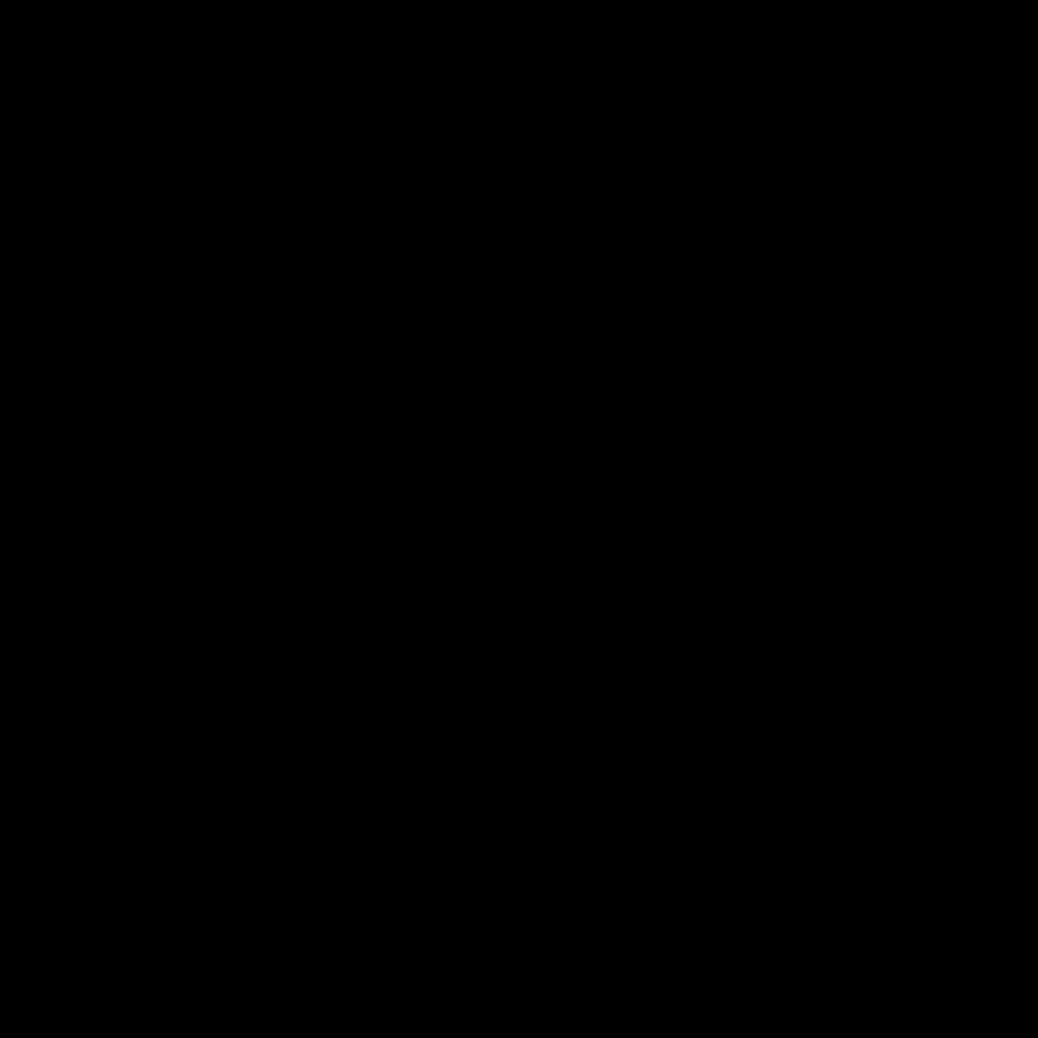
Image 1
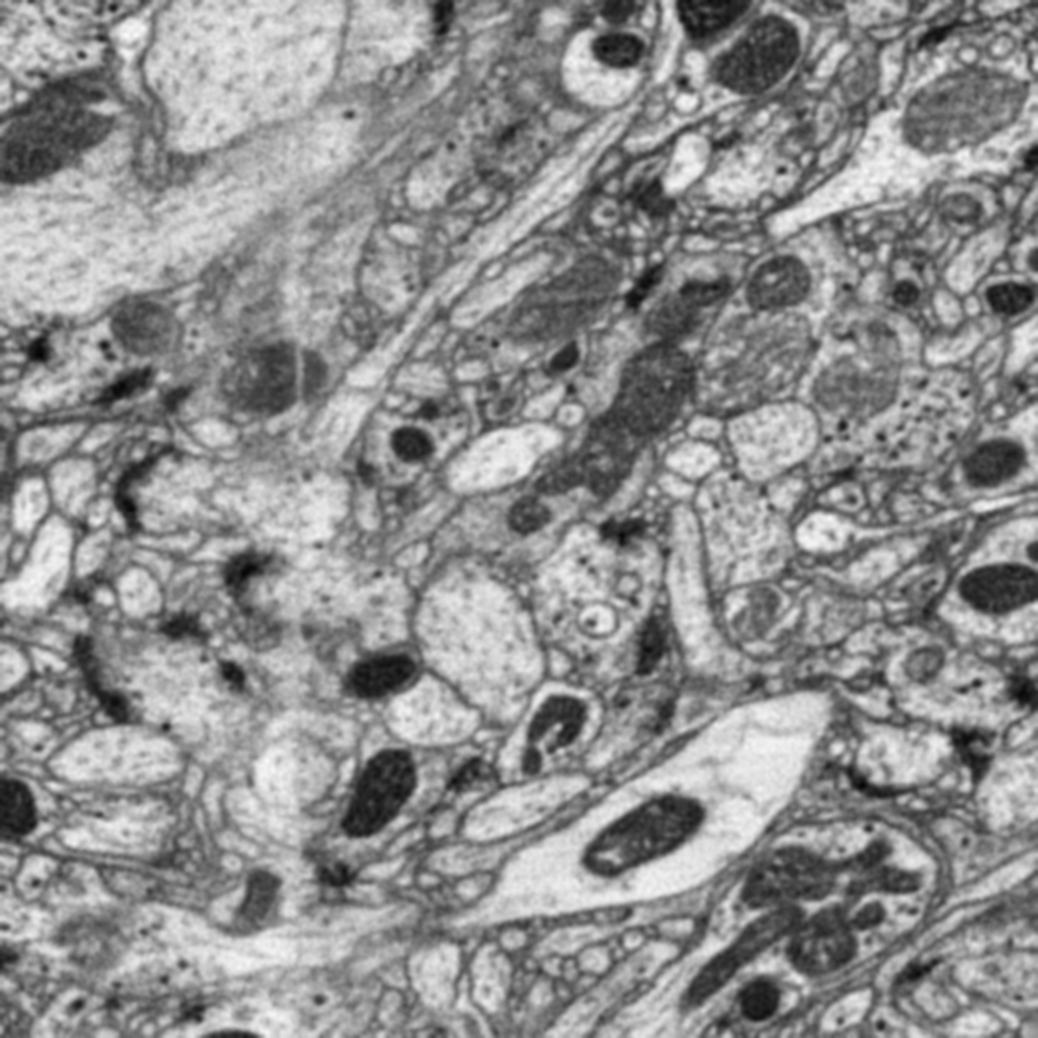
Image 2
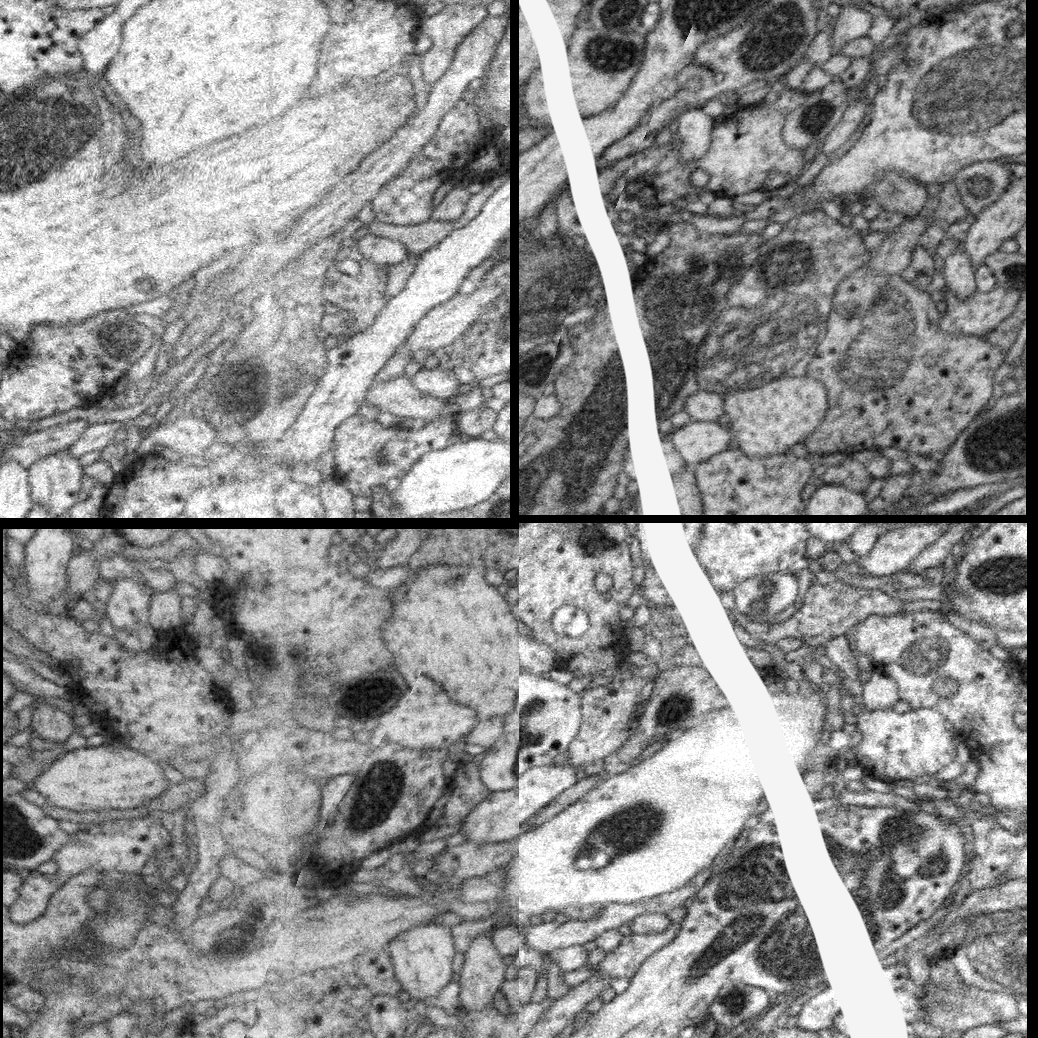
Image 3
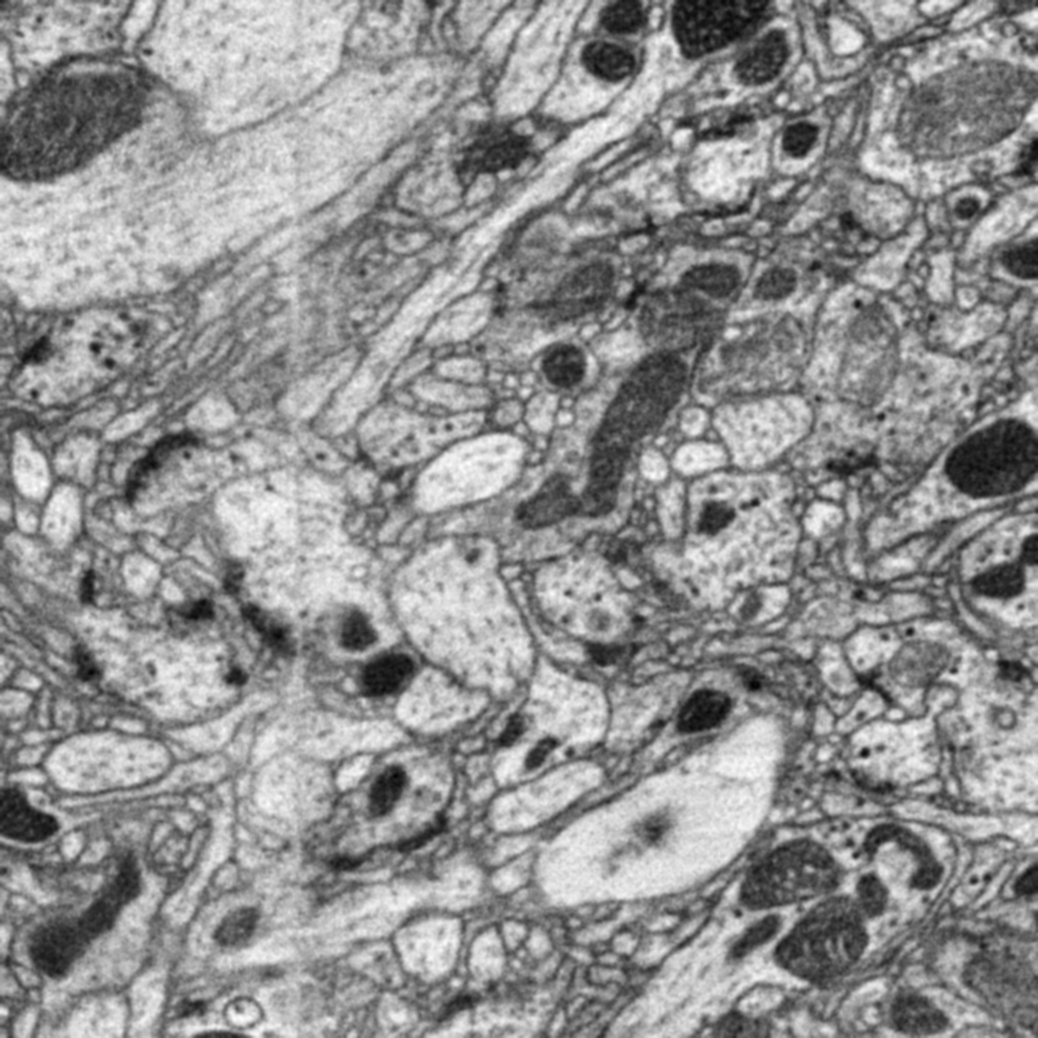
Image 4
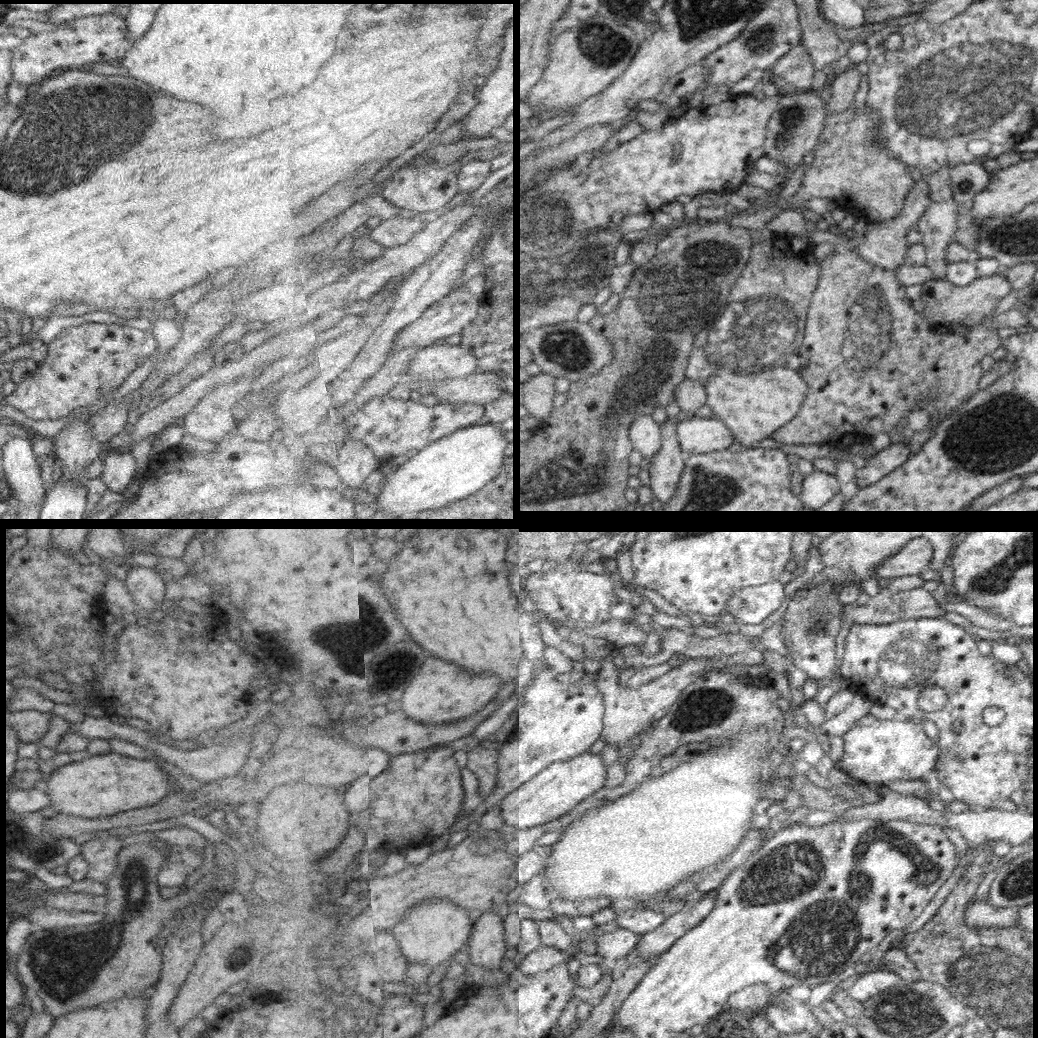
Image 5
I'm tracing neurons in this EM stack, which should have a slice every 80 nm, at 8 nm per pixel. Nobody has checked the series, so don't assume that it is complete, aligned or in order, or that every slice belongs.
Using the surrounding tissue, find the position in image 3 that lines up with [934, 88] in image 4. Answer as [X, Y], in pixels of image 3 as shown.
[947, 67]

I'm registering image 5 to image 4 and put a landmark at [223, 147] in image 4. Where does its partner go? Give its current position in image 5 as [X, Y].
[218, 163]

